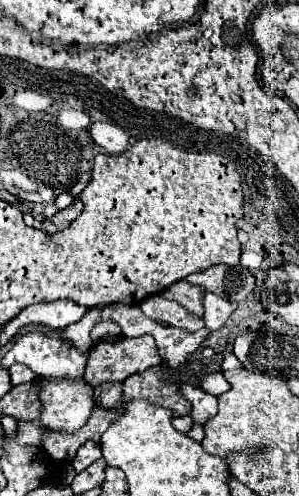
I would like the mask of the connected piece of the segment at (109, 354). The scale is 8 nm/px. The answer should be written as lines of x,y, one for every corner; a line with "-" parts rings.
151,334
123,338
117,342
101,342
91,348
85,380
91,386
97,386
99,382
125,380
131,374
145,372
147,368
159,364
161,356

